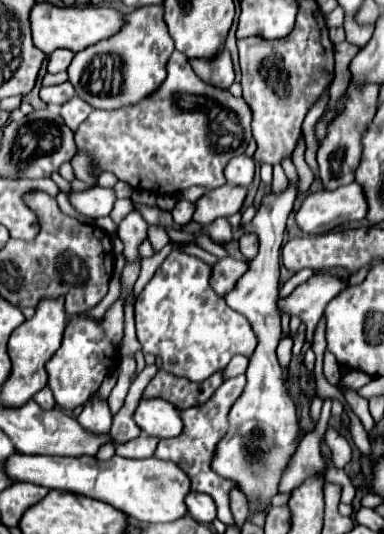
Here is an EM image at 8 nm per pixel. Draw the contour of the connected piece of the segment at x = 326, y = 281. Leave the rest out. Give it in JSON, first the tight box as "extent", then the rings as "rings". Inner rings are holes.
{"extent":[277,272,345,345],"rings":[[[317,272],[307,282],[299,284],[287,298],[279,298],[277,306],[281,313],[299,316],[306,326],[306,340],[313,345],[313,330],[329,304],[345,288],[345,282],[327,274]]]}

